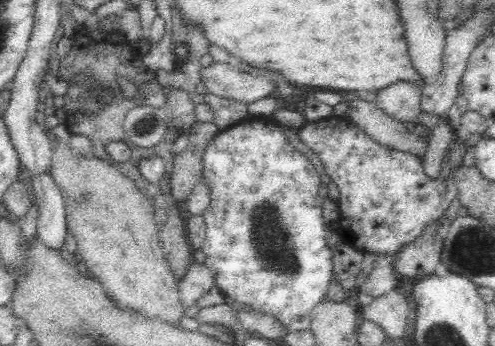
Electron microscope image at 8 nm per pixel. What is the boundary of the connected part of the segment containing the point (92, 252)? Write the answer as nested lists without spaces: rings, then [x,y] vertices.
[[[50,129],[48,135],[52,147],[48,171],[62,193],[68,233],[77,241],[77,252],[82,258],[81,263],[87,266],[88,274],[102,285],[106,296],[115,301],[115,305],[127,305],[127,309],[139,309],[139,313],[147,313],[147,317],[159,317],[163,321],[171,321],[171,325],[179,325],[187,316],[185,304],[179,296],[180,281],[164,259],[156,232],[155,210],[146,192],[139,190],[109,162],[71,149],[61,130]]]

